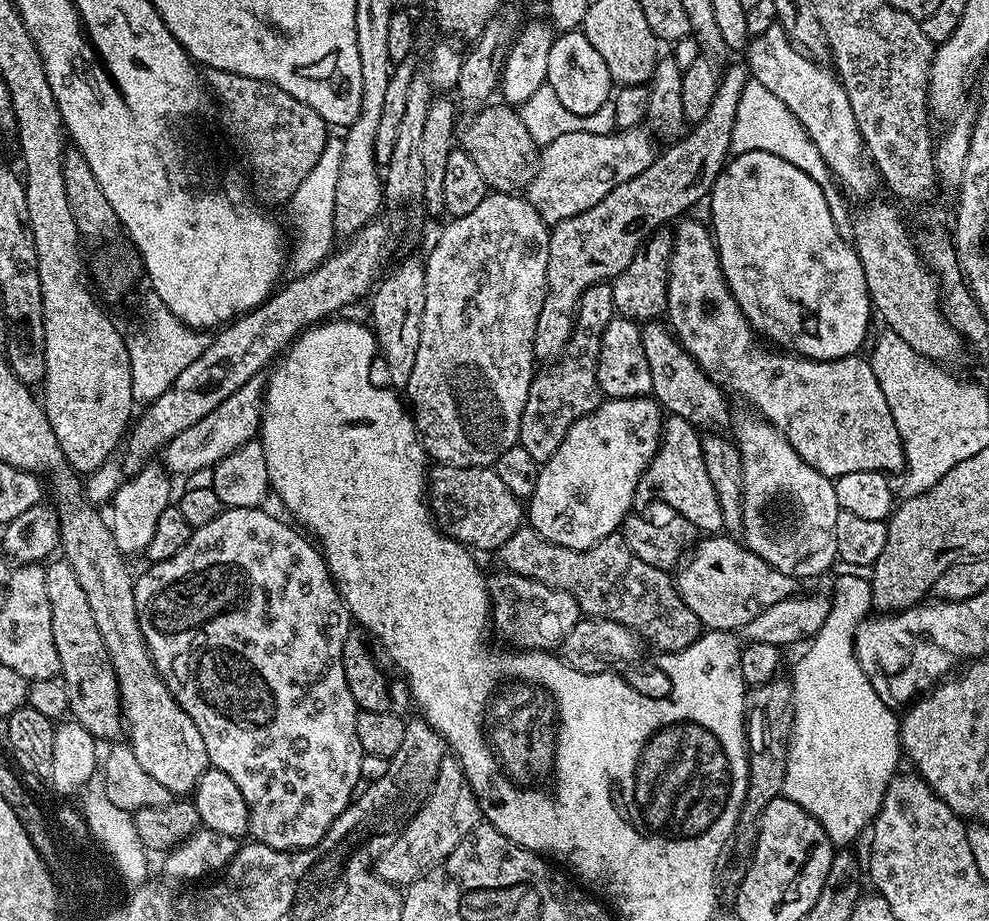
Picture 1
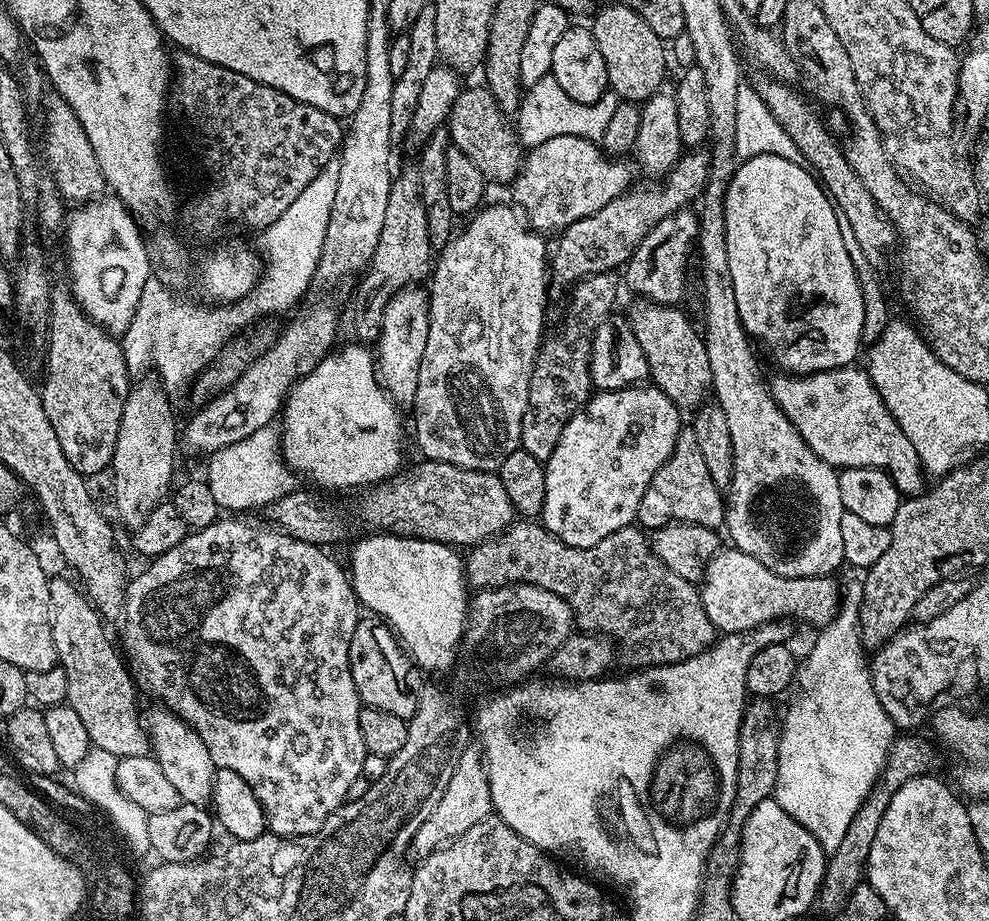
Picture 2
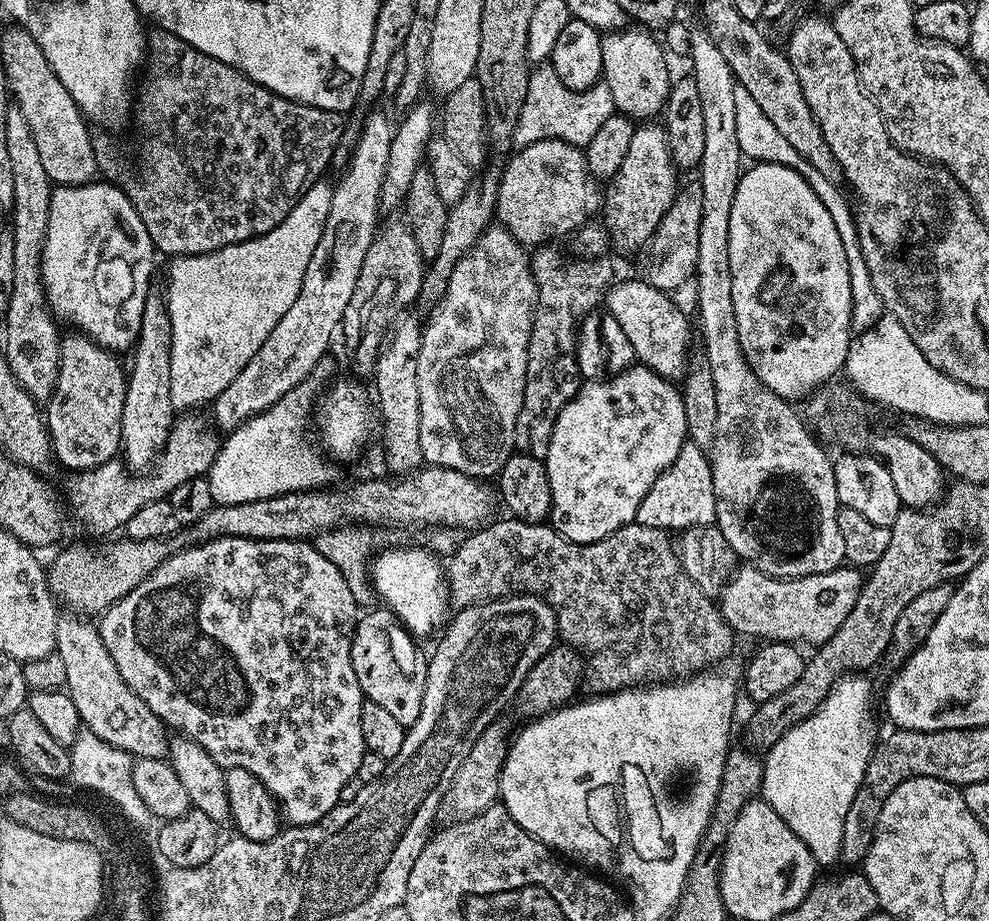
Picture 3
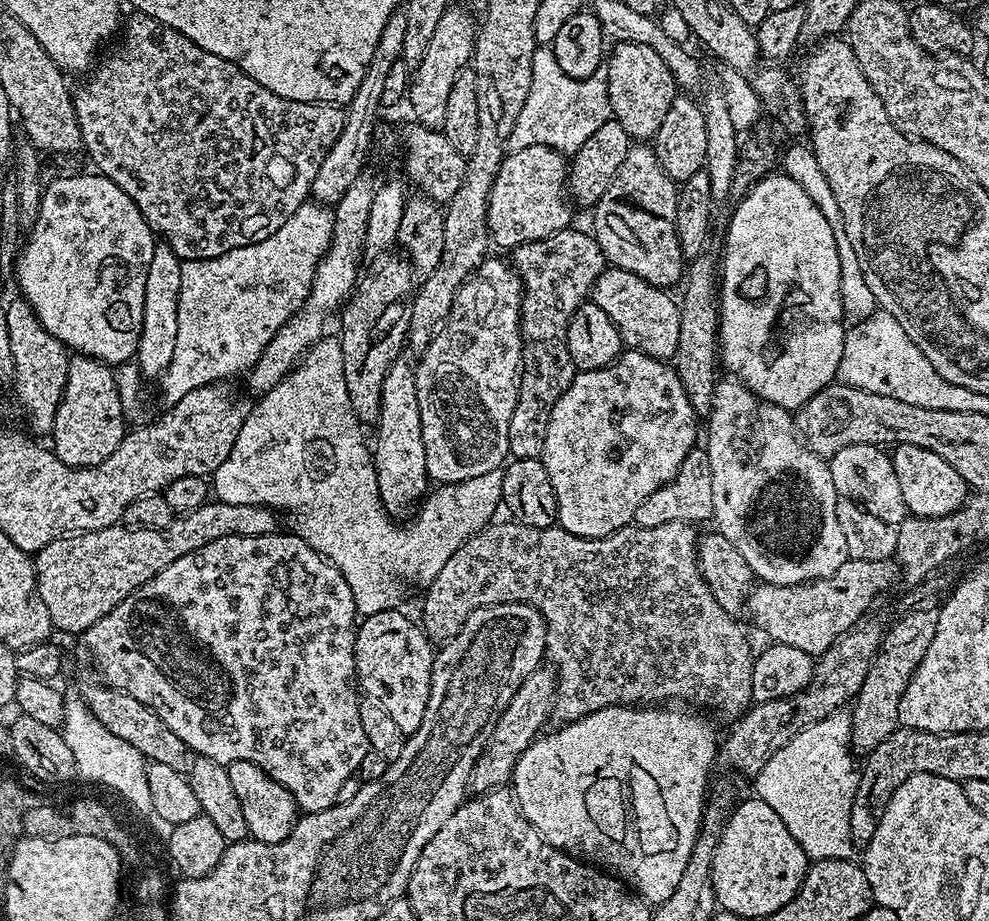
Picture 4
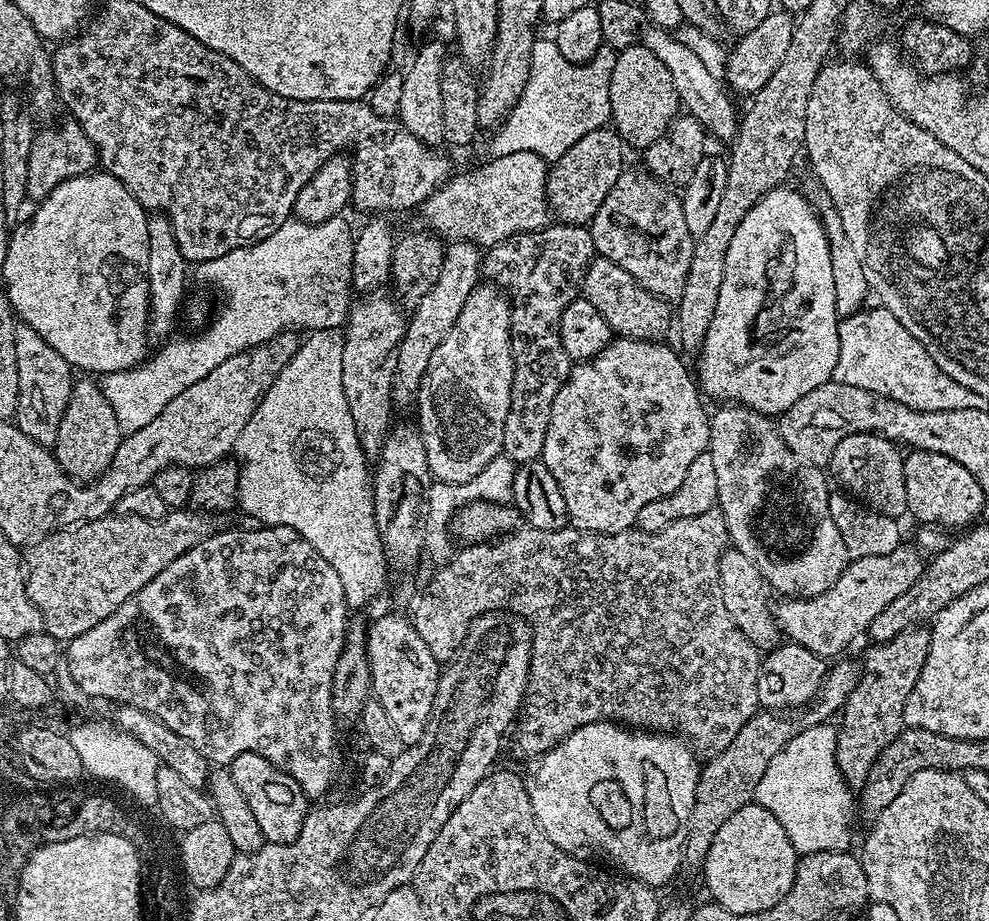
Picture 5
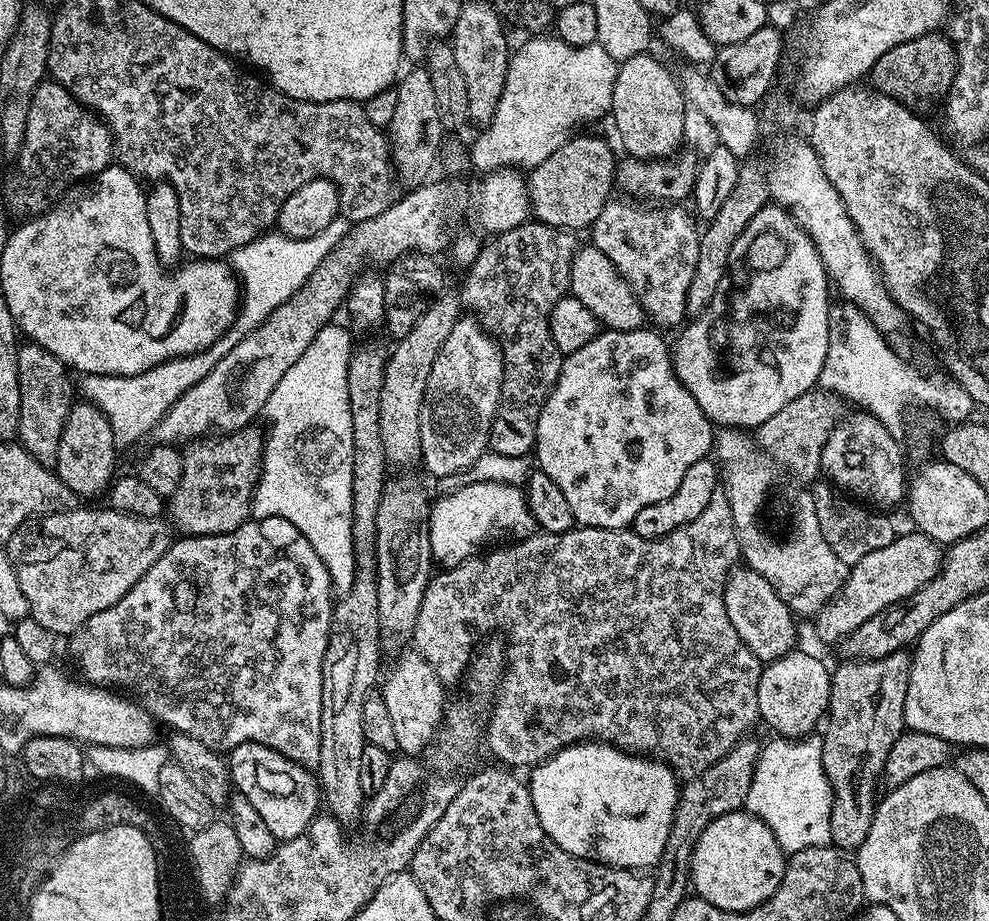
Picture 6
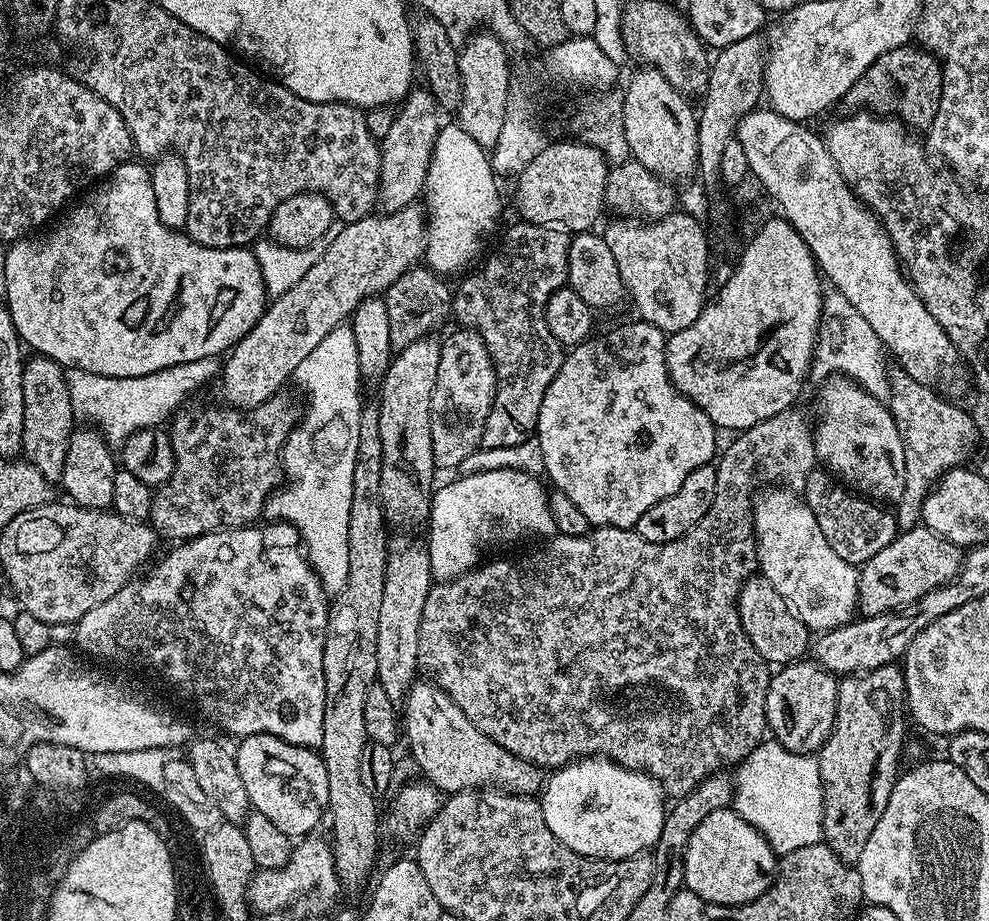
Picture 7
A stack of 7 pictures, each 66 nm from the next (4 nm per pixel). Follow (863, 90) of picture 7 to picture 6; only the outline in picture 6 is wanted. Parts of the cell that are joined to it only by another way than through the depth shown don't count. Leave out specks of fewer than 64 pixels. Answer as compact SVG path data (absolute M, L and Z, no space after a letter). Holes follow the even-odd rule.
M939 31L927 32L925 36L894 46L894 50L886 50L872 68L870 84L876 91L902 104L916 106L923 96L947 97L948 88L954 82L956 66L956 48L947 35Z

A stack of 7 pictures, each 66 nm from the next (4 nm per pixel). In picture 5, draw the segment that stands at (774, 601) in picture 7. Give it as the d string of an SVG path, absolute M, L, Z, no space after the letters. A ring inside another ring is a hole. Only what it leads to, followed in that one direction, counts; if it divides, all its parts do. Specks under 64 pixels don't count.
M731 546L724 549L718 562L718 586L722 590L726 614L734 618L734 626L738 626L738 630L742 630L746 638L750 638L754 647L771 650L781 643L782 633L776 624L772 605L774 593L769 588L766 578L762 578L762 570L758 570L758 566L754 566L754 562L746 558L746 554Z

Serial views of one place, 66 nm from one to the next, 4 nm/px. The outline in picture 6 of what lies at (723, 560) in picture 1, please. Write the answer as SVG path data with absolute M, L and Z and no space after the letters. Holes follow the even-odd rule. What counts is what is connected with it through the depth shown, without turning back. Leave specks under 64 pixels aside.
M909 530L905 536L904 533L897 535L890 546L882 546L882 550L874 550L874 554L866 554L866 558L851 565L837 596L816 613L814 623L817 638L824 644L839 645L850 634L854 634L862 622L874 618L874 614L895 604L903 604L918 590L922 590L922 586L939 574L945 559L941 545L915 530Z

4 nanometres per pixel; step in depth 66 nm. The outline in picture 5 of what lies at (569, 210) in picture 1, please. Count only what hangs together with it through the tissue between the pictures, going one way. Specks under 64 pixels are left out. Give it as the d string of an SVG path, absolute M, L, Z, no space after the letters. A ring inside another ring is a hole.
M512 153L493 156L488 162L473 172L457 171L425 198L422 211L429 224L425 225L441 240L471 240L487 250L514 234L537 232L549 223L546 161L534 153Z

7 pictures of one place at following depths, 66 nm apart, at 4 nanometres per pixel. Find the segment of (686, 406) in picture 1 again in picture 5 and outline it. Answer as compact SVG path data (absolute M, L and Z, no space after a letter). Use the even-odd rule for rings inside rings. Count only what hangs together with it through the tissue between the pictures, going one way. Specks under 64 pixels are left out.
M597 255L588 264L588 269L584 271L582 296L583 299L590 302L590 306L594 306L594 310L598 310L598 314L602 314L602 318L606 318L606 322L611 326L613 333L617 337L625 336L631 340L659 341L663 337L660 335L667 328L670 328L669 305L661 300L659 296L650 294L650 290L646 290L633 276L626 274L626 270L622 270L622 266L610 262L605 256Z

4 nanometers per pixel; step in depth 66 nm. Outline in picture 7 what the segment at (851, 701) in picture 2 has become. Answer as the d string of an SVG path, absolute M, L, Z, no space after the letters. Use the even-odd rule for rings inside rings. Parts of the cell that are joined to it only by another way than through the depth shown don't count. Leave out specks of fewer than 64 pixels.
M765 739L735 769L731 807L764 835L777 857L790 854L790 850L802 850L802 846L821 843L824 791L819 759L806 752L786 750L775 739Z

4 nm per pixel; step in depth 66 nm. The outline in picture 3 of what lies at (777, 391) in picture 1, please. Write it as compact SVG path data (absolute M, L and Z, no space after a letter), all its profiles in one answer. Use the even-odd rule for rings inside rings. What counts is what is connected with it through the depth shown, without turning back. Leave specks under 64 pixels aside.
M821 386L806 400L807 423L821 441L837 440L838 443L848 447L845 449L849 453L860 454L867 450L871 455L883 460L890 470L890 478L894 478L894 490L898 490L898 498L905 508L928 508L945 495L946 473L940 463L921 444L914 442L900 430L880 432L877 436L872 436L867 422L864 421L863 410L854 409L862 404L861 397L847 387L844 387L845 389L832 387Z

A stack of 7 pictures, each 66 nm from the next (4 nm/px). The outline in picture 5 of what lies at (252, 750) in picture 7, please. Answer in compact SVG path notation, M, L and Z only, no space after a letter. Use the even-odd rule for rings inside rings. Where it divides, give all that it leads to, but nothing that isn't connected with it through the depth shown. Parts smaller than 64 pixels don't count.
M253 752L238 754L238 758L232 760L230 771L234 782L238 782L238 790L242 790L242 798L246 798L246 806L250 806L265 841L269 844L294 842L310 811L310 798L302 790L302 786L298 786L298 782L294 782L290 774L278 770L273 764L266 762L266 758Z

